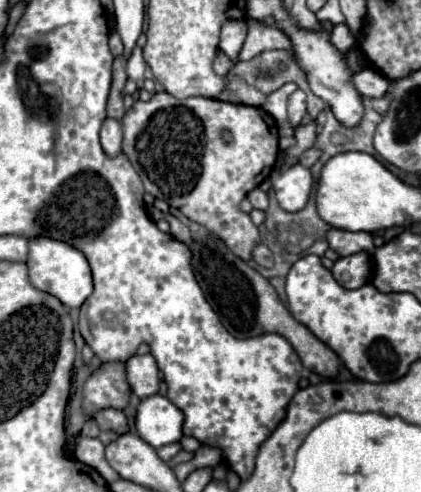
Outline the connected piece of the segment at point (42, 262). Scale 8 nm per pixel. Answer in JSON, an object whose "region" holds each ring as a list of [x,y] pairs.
{"region":[[[37,237],[29,241],[29,279],[31,283],[39,289],[45,291],[53,297],[57,297],[63,305],[67,307],[81,307],[83,301],[91,295],[93,283],[91,283],[91,269],[83,253],[73,249],[67,243],[47,239],[47,237]]]}

